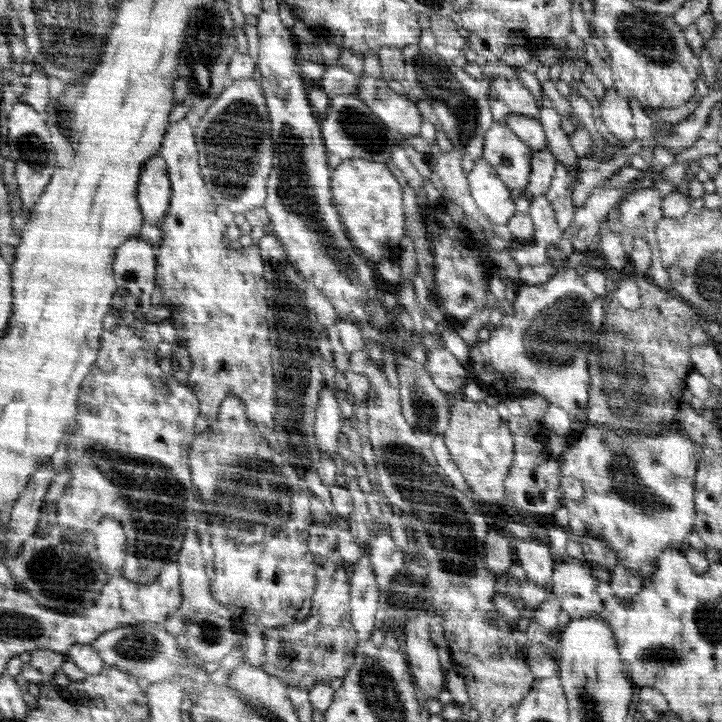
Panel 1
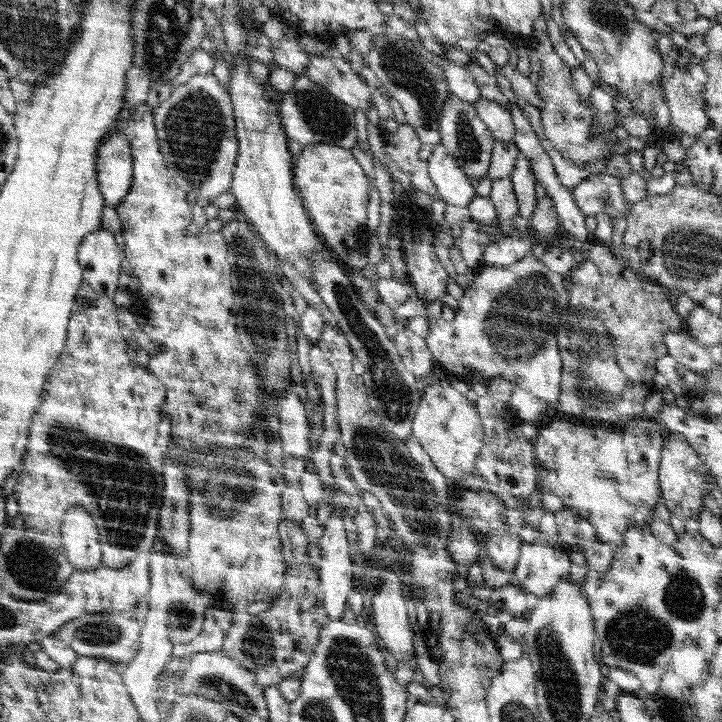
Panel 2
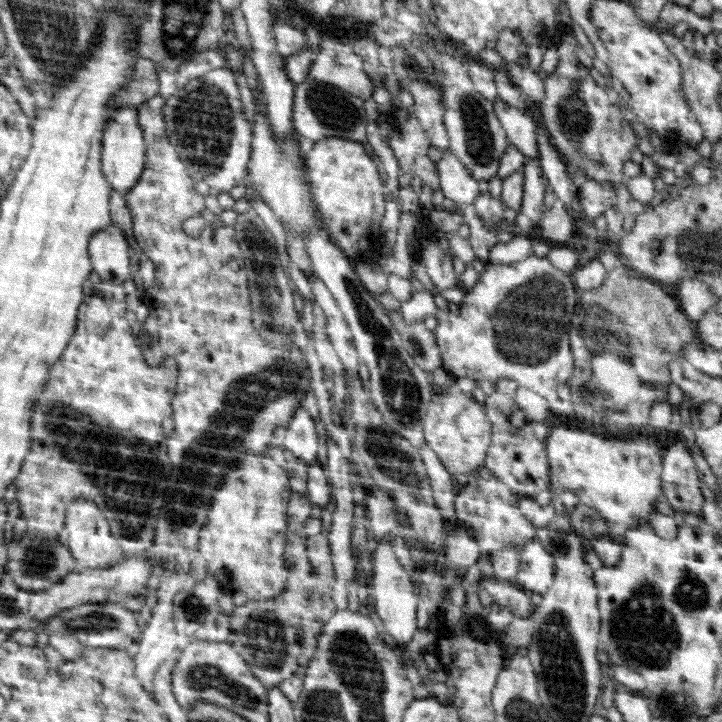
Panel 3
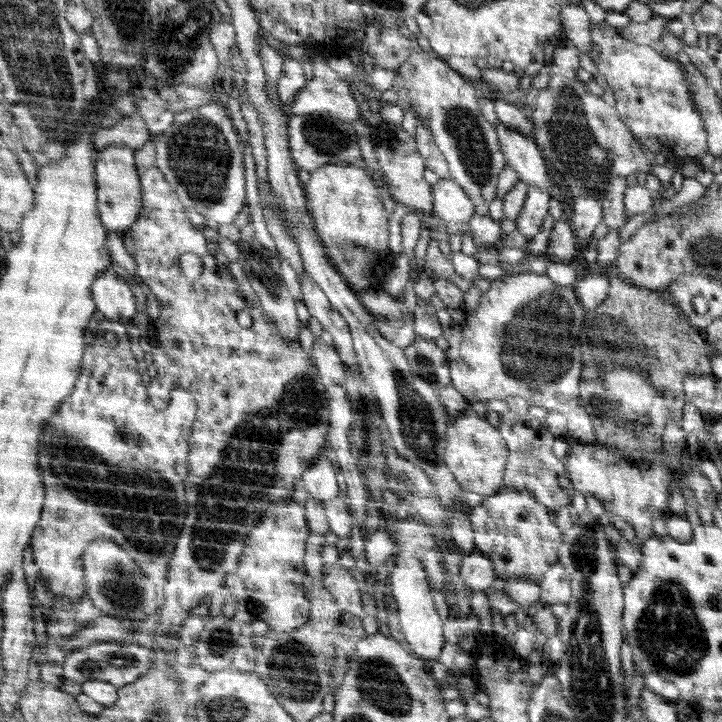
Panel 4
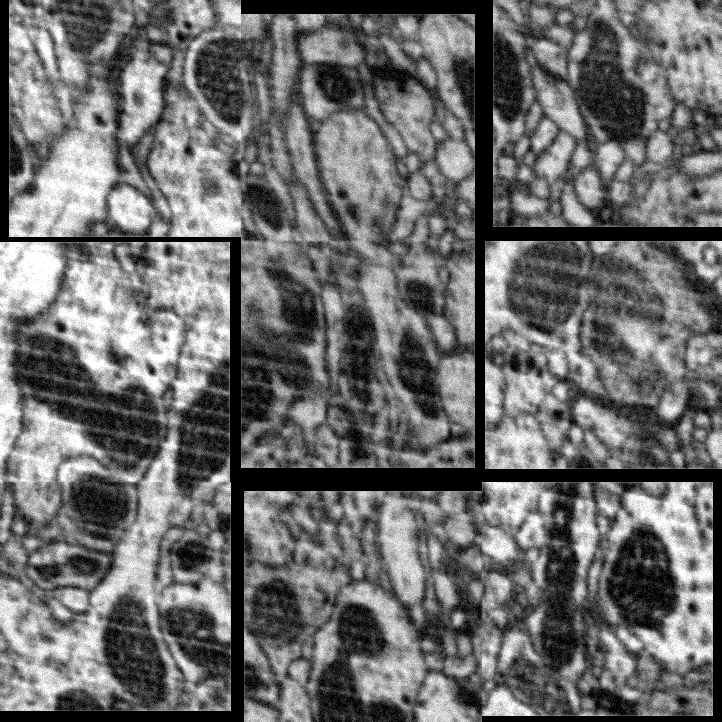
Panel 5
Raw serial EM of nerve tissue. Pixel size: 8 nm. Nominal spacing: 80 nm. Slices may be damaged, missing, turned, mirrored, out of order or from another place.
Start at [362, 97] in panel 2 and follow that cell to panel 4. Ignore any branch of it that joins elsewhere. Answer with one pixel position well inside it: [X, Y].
[326, 94]

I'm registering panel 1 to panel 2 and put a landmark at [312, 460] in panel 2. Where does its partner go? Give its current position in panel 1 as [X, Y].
[343, 475]

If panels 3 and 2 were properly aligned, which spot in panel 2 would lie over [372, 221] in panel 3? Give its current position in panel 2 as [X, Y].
[360, 225]

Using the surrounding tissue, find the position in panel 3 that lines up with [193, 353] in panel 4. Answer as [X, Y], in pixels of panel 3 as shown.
[183, 316]

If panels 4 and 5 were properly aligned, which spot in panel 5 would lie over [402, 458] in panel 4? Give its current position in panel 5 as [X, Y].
[392, 385]

